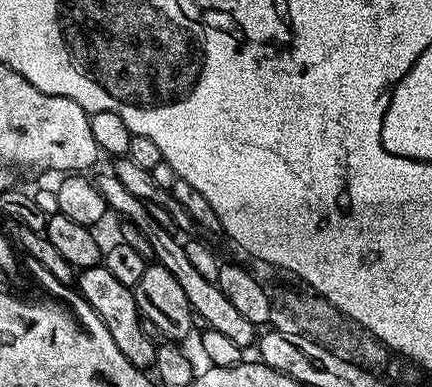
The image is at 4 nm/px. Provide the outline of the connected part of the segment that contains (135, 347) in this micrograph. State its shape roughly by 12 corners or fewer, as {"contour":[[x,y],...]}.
{"contour":[[103,263],[78,270],[77,292],[117,351],[144,371],[157,345],[133,290]]}

